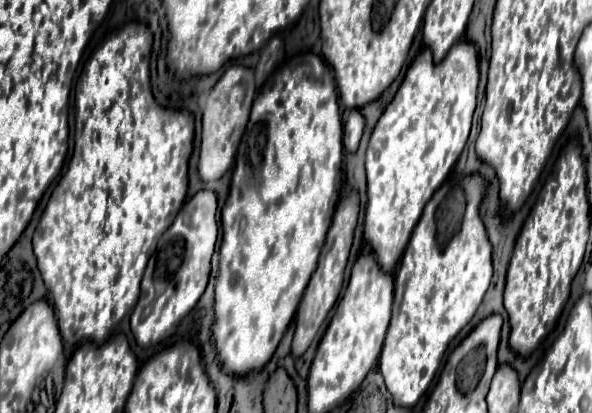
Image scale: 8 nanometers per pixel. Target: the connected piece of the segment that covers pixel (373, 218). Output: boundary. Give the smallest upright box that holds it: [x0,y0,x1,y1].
[365,40,479,272]

